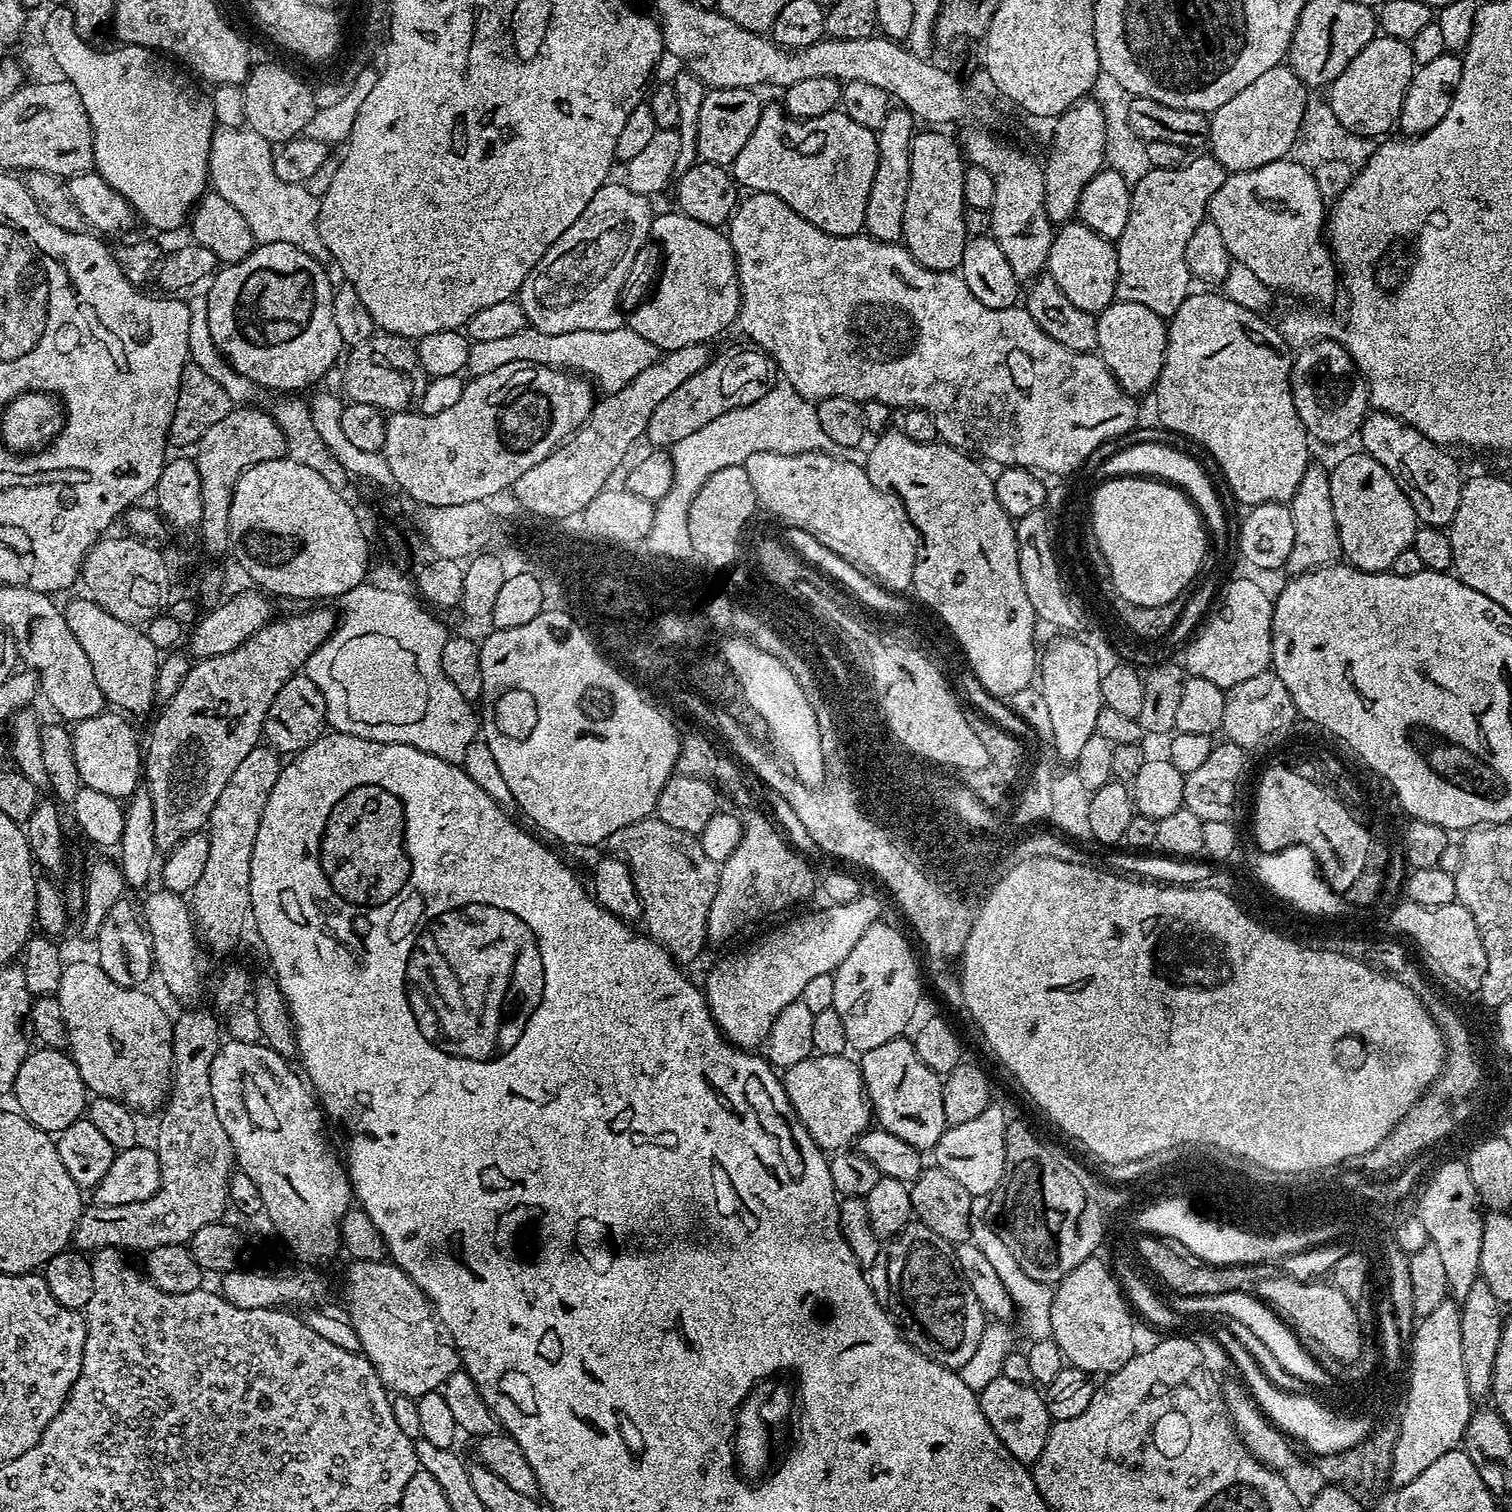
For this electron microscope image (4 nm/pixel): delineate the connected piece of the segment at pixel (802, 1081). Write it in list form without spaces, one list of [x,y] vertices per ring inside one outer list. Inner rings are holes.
[[[811,1054],[804,1061],[795,1062],[782,1072],[784,1089],[790,1098],[792,1108],[796,1111],[796,1116],[802,1122],[802,1126],[806,1126],[810,1138],[814,1138],[814,1142],[826,1154],[835,1154],[855,1145],[860,1135],[868,1131],[874,1120],[868,1094],[864,1091],[864,1079],[860,1073],[860,1065],[855,1059],[848,1059],[847,1055],[817,1056]]]

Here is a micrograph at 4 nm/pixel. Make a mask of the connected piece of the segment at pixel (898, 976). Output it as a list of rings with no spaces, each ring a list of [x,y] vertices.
[[[884,923],[872,924],[834,973],[832,1008],[842,1018],[846,1042],[856,1054],[901,1039],[920,1004],[920,968],[916,956],[907,938]]]

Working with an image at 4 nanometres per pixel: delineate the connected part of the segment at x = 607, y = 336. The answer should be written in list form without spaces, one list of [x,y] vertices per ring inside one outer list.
[[[529,326],[507,338],[472,344],[466,372],[469,377],[474,377],[490,374],[490,370],[510,362],[545,364],[547,368],[563,368],[583,374],[605,394],[621,390],[657,359],[658,350],[654,345],[634,334],[634,330],[627,326],[618,330],[574,330],[553,336],[542,334],[537,328]]]

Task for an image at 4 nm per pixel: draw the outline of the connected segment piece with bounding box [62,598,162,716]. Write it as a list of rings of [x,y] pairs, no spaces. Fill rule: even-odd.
[[[90,598],[72,600],[63,605],[66,626],[70,626],[70,634],[78,638],[82,650],[86,650],[86,658],[90,658],[90,666],[94,666],[94,678],[98,682],[98,690],[102,690],[105,701],[113,709],[121,713],[133,712],[136,716],[144,716],[157,703],[156,679],[158,678],[162,654],[150,642],[147,631],[135,624],[127,624],[114,618],[114,614],[106,614],[102,606],[95,604]]]

